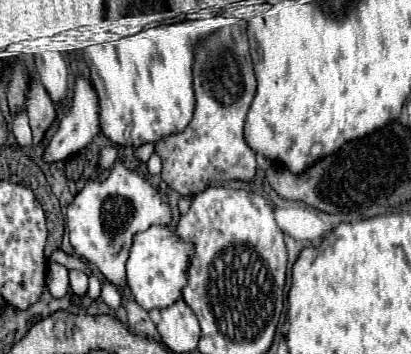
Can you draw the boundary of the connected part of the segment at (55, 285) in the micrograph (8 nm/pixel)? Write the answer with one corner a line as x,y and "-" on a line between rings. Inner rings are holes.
50,263
48,265
48,275
46,275
46,287
52,293
52,297
60,299
68,293
70,283
68,283
68,269
58,265
58,263

